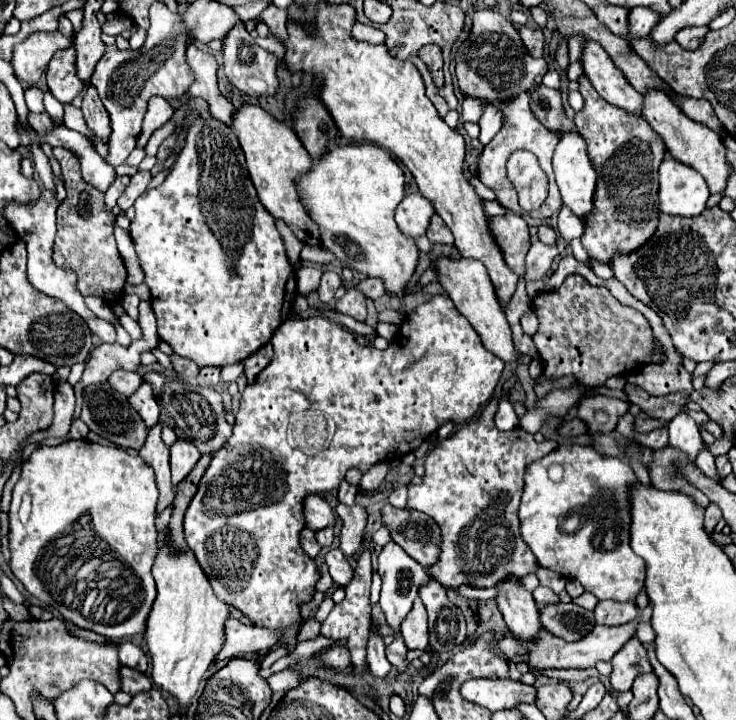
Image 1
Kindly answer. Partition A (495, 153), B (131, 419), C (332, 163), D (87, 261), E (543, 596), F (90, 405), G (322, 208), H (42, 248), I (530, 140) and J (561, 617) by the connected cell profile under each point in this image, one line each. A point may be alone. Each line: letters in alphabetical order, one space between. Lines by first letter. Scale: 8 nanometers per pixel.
A I
B F
C G
D
E
H
J

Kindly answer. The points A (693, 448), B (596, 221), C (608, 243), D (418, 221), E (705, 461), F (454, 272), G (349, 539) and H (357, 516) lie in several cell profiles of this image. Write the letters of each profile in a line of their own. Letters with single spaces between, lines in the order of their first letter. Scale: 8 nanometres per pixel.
A
B C
D
E
F
G H

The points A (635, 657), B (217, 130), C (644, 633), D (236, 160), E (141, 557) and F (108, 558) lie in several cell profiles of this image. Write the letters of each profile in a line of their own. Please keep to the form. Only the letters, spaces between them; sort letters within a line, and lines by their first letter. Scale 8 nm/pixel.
A
B D
C
E F

